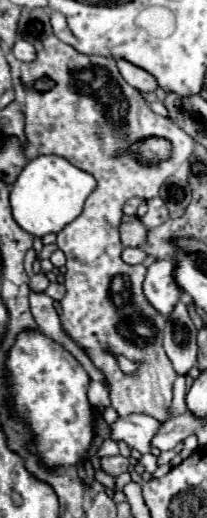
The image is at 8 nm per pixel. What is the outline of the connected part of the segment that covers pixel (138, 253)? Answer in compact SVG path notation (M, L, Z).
M126 247L124 249L124 253L122 253L122 259L126 261L126 263L144 263L146 261L146 253L144 253L144 249L132 249L132 247Z

